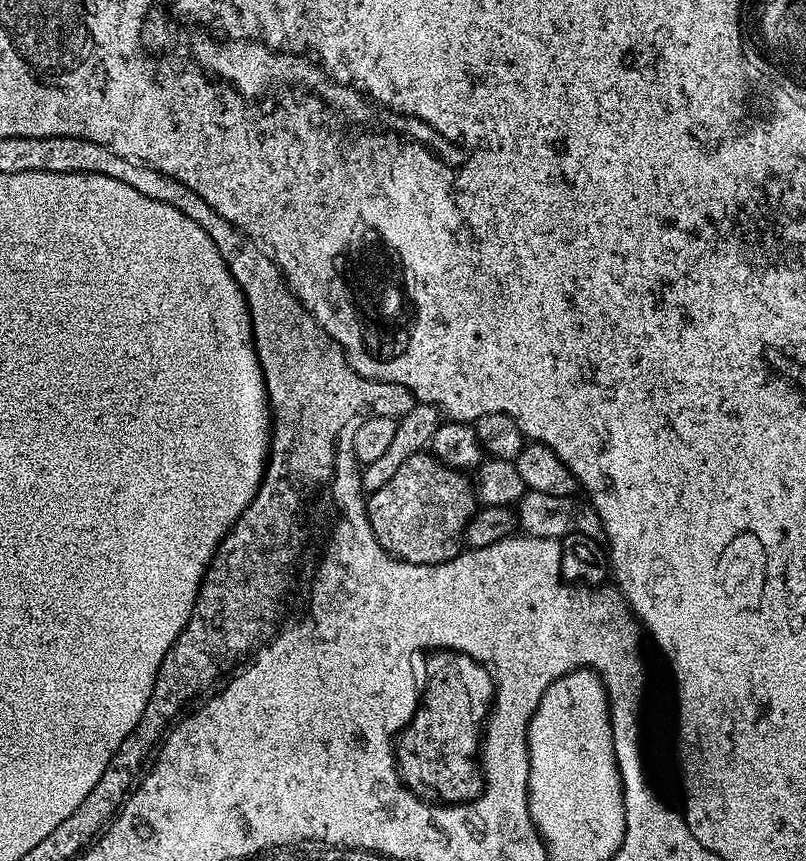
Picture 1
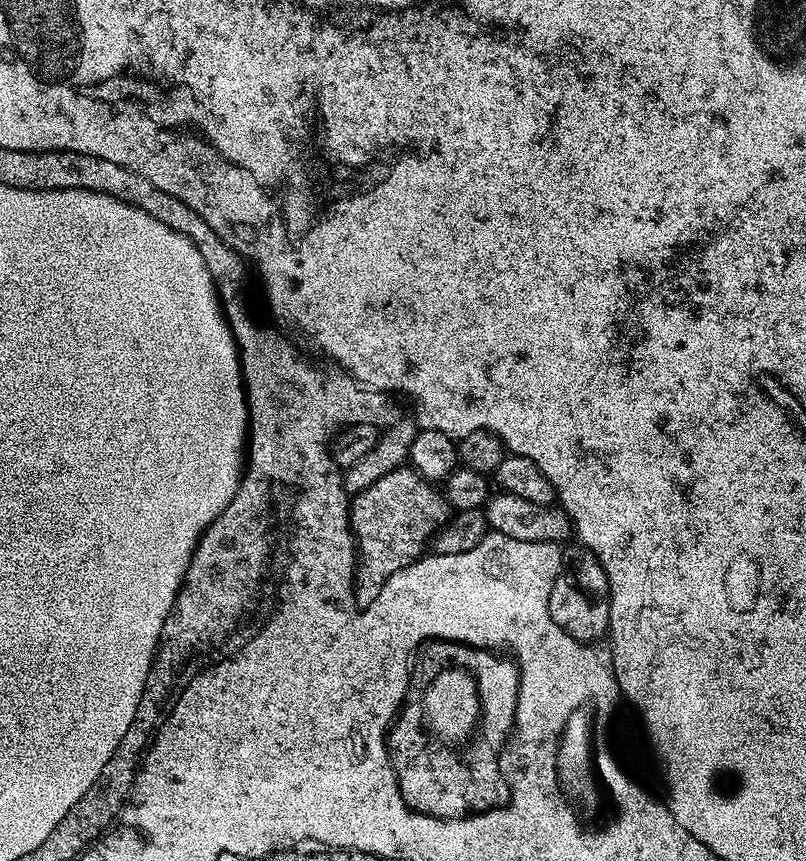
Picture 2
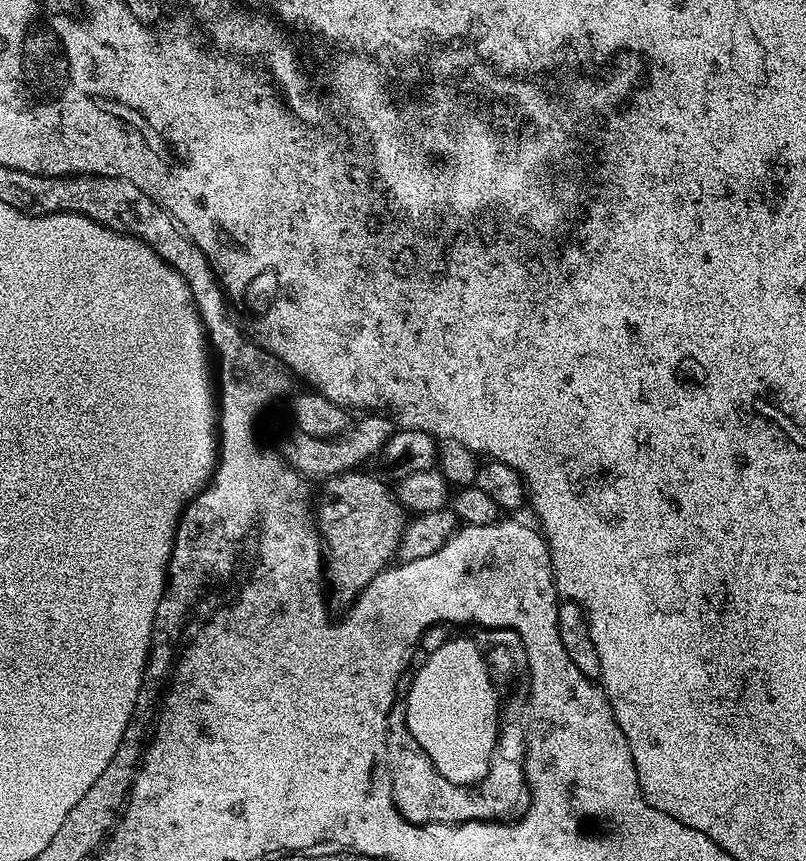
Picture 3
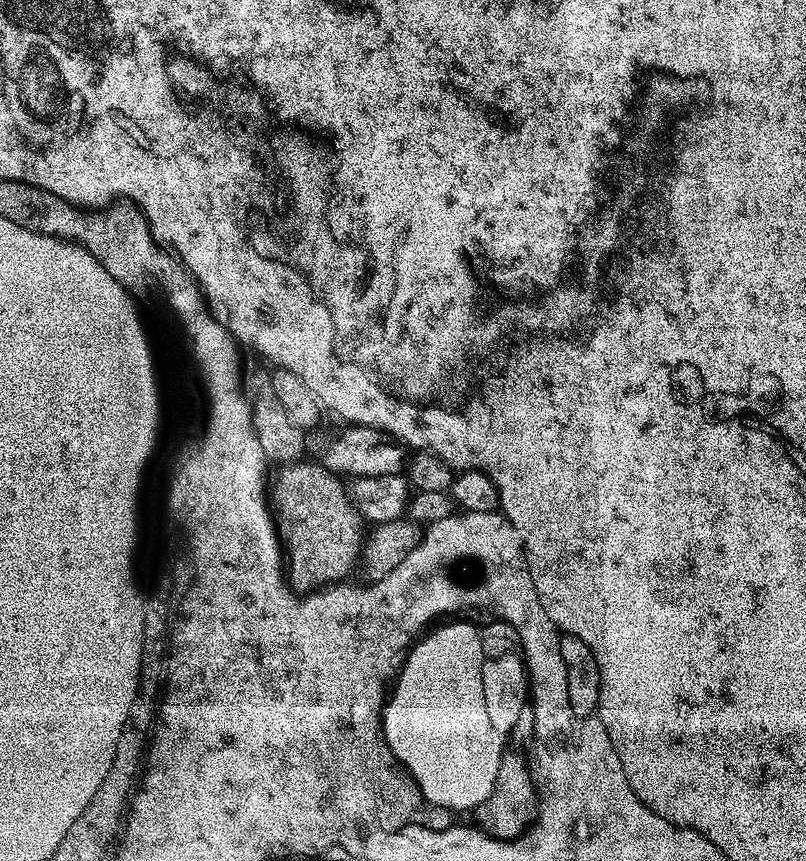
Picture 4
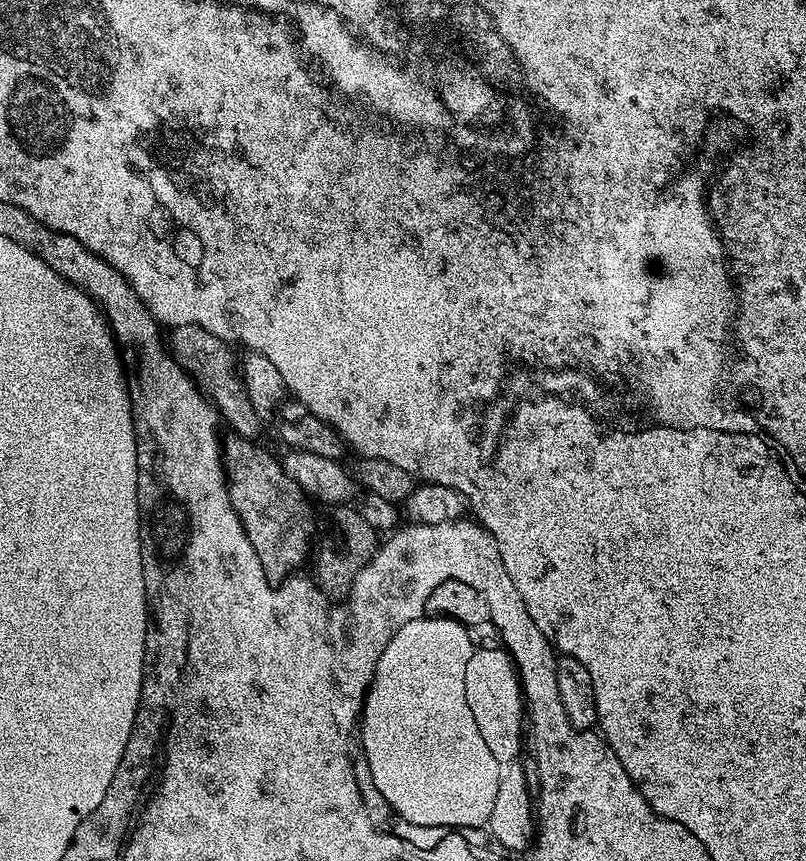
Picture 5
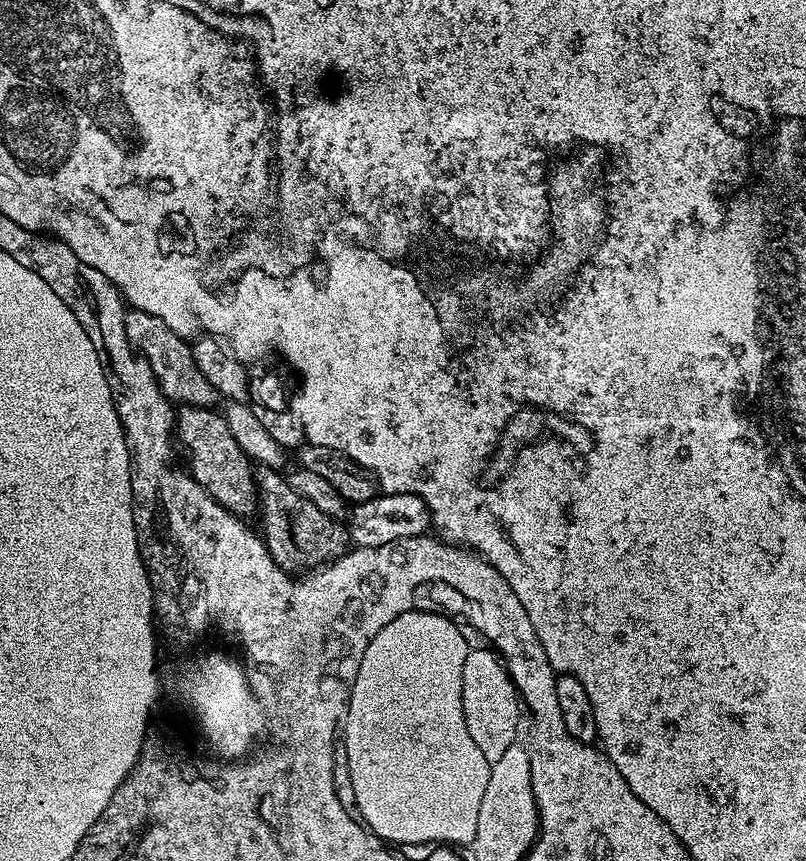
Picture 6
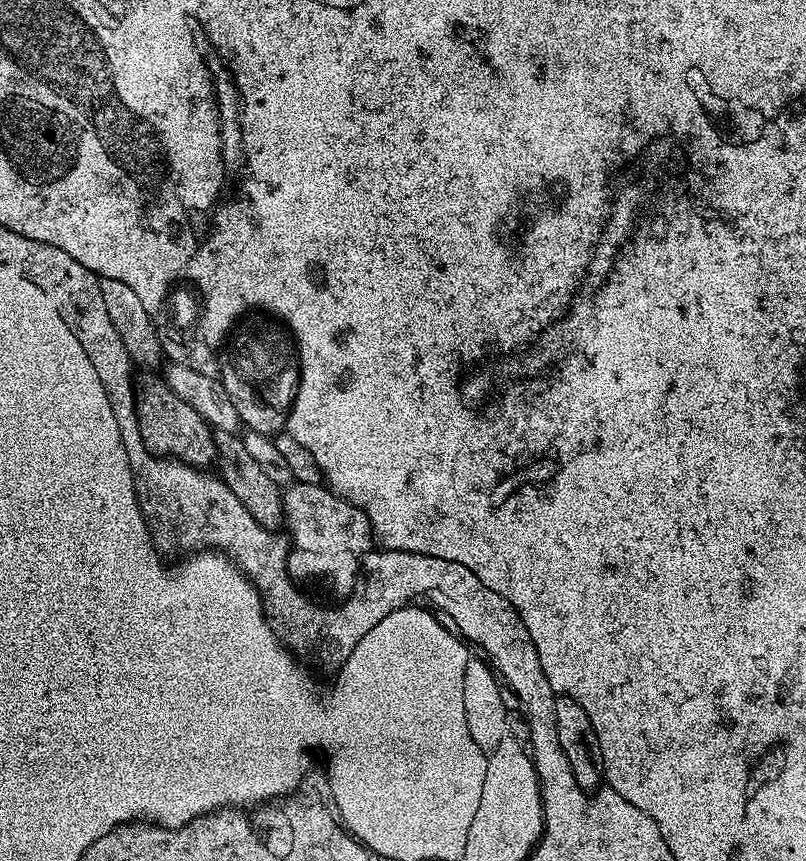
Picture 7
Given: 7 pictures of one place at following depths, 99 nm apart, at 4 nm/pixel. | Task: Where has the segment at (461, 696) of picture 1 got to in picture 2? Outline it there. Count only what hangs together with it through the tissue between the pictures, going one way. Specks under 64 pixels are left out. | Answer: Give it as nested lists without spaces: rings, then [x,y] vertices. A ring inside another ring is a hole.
[[[432,640],[427,648],[428,653],[420,660],[420,672],[425,681],[434,679],[445,666],[471,672],[480,699],[480,722],[467,745],[469,748],[459,756],[448,749],[451,747],[447,743],[430,735],[429,729],[422,723],[419,703],[405,703],[386,737],[388,757],[402,798],[414,814],[421,812],[443,820],[460,820],[463,816],[502,808],[508,802],[508,785],[500,768],[500,758],[516,721],[520,668],[511,655],[491,648],[476,648],[472,644],[458,644],[454,640]]]

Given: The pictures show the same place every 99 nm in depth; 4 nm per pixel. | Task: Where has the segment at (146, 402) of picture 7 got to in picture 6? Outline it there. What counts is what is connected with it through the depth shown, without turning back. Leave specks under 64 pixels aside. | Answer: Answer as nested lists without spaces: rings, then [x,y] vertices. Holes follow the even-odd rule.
[[[193,404],[181,407],[174,416],[174,436],[184,447],[188,459],[187,471],[208,491],[228,512],[241,518],[255,513],[258,508],[258,493],[253,461],[234,442],[230,426],[226,426],[223,415],[215,407],[199,408]]]

